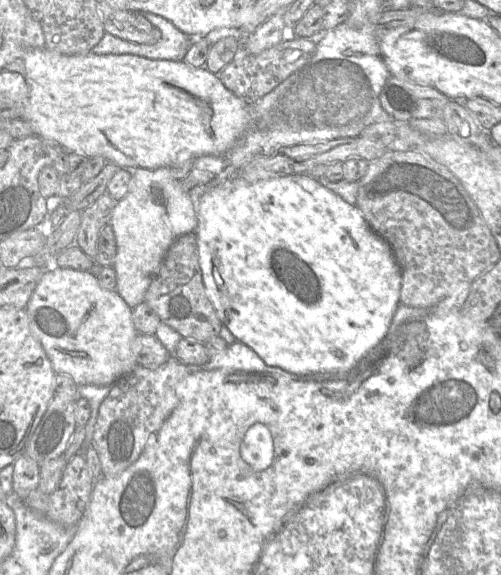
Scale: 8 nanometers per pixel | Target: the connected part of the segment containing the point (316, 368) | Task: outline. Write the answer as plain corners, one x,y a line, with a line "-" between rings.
305,174
279,176
267,180
247,182
239,176
225,184
207,189
197,204
199,264
206,295
211,301
222,324
235,336
236,342
249,346
269,366
295,375
342,378
351,376
370,364
370,354
384,341
394,328
394,317
400,305
401,270
389,243
374,232
358,208
345,202

